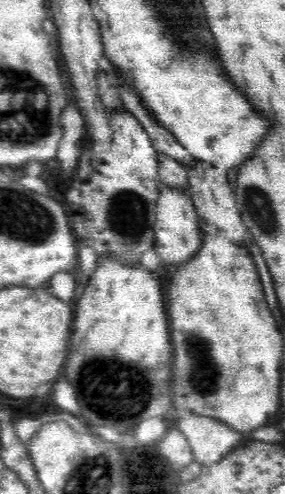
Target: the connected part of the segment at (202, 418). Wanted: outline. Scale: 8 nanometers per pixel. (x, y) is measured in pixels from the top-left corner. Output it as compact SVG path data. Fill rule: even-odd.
M192 415L178 420L178 428L186 435L194 459L202 464L220 462L244 440L234 427L208 415Z

